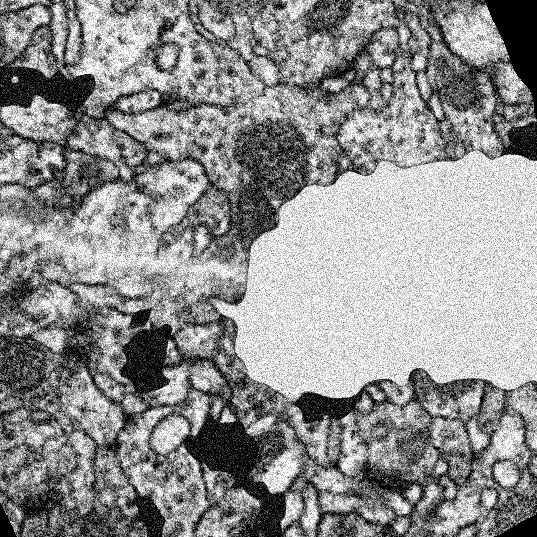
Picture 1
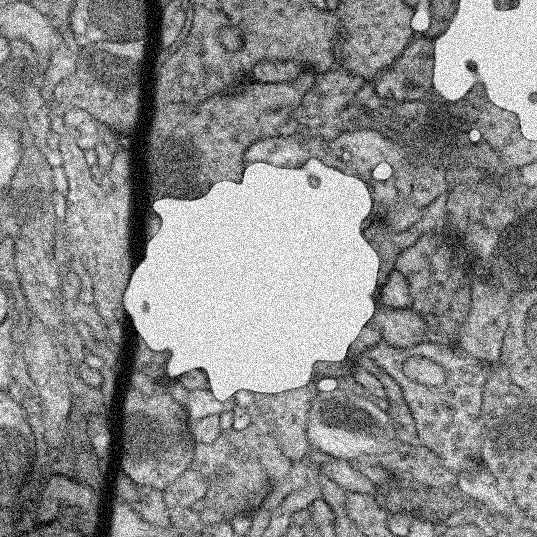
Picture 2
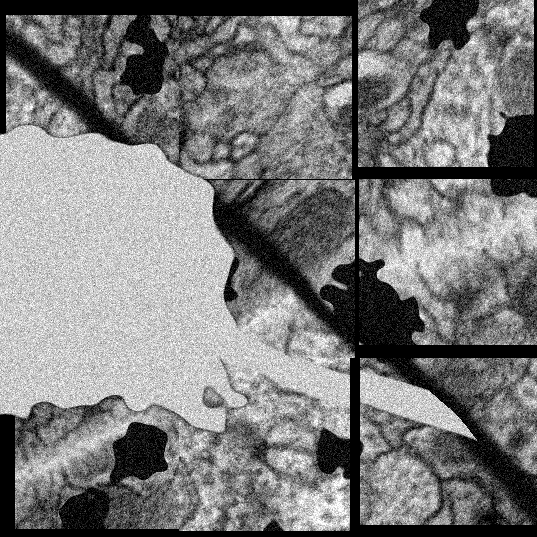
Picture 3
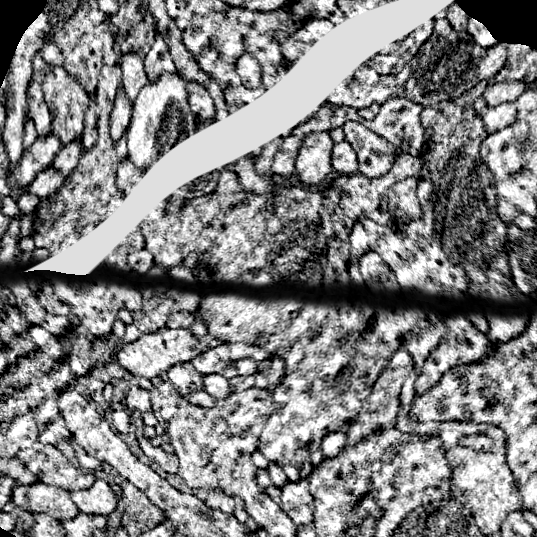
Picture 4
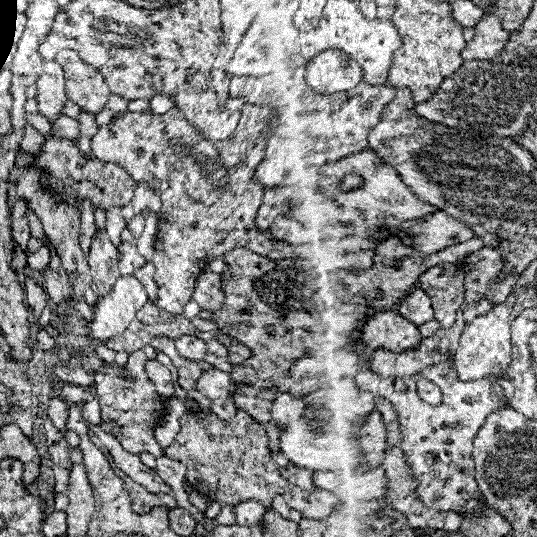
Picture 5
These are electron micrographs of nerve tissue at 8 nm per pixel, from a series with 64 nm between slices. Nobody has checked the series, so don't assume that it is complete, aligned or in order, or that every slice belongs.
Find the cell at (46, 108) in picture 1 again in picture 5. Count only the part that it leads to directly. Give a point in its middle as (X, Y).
(432, 39)

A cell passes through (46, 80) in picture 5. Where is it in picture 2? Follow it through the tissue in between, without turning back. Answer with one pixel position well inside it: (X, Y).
(107, 234)

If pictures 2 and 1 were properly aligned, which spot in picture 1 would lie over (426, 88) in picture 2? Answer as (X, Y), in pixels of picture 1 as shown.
(19, 181)

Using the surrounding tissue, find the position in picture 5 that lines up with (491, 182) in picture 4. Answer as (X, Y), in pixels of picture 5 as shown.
(533, 165)

